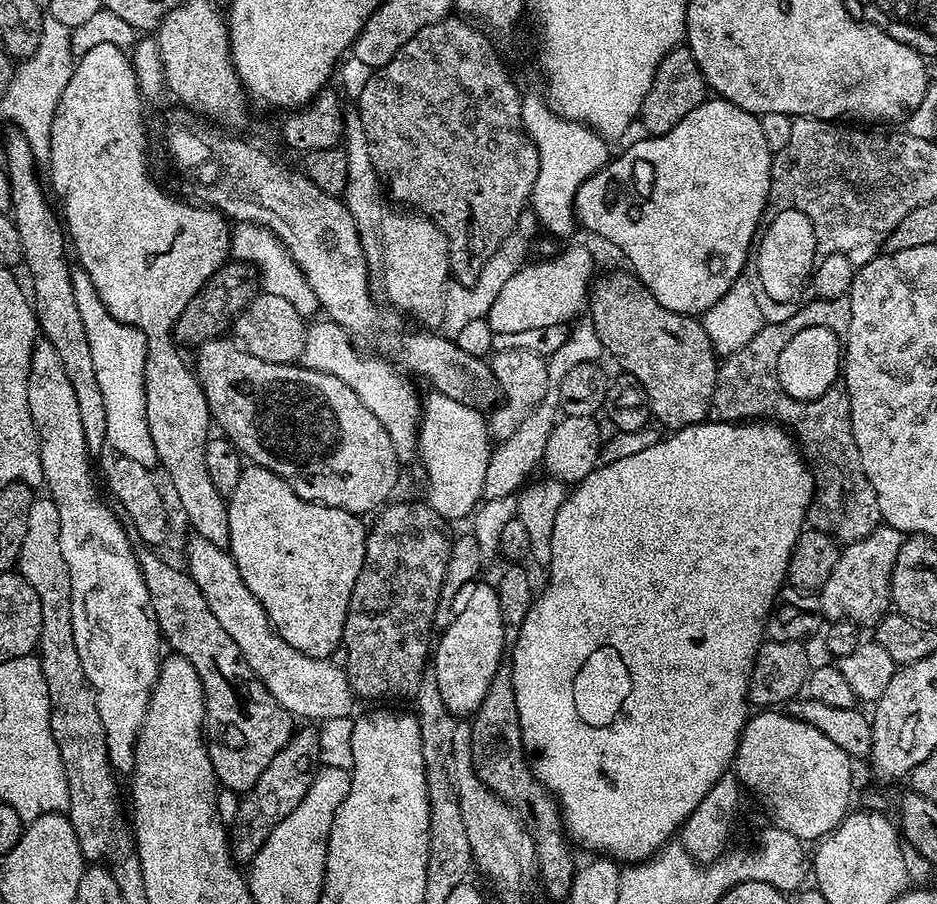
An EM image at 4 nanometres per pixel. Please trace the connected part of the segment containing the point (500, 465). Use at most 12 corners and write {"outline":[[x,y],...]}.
{"outline":[[591,318],[571,325],[548,362],[544,400],[491,453],[484,500],[516,496],[544,459],[560,383],[605,355]]}

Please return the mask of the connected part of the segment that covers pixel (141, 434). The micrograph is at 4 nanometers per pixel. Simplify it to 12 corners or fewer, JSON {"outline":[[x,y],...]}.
{"outline":[[73,271],[106,405],[106,444],[157,467],[147,425],[147,340]]}

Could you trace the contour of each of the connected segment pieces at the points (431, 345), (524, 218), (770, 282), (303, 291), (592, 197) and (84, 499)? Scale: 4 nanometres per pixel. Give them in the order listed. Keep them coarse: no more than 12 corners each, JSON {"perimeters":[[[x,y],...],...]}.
{"perimeters":[[[432,330],[408,332],[400,360],[471,408],[497,403],[487,359]],[[531,211],[486,262],[476,284],[449,283],[443,331],[455,338],[487,317],[502,286],[525,266],[538,232]],[[786,211],[754,257],[769,295],[792,303],[818,256],[815,221]],[[230,228],[231,259],[256,269],[263,291],[317,315],[310,282],[269,228]],[[705,98],[576,191],[666,310],[741,279],[768,204],[759,119]],[[58,350],[26,398],[108,761],[131,773],[160,623],[100,500]]]}

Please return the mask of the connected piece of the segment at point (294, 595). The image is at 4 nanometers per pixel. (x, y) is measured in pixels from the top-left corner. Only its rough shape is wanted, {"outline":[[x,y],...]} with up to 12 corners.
{"outline":[[245,467],[227,551],[277,634],[331,657],[366,524]]}

